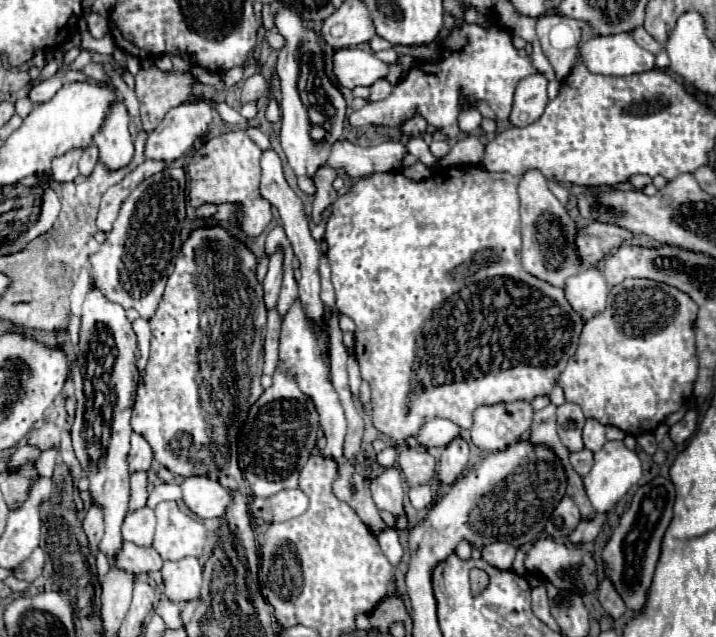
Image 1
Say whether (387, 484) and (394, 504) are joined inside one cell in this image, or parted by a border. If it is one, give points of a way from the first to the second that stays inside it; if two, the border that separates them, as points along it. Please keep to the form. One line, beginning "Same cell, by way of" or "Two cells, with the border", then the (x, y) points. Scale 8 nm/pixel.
Same cell, by way of (395, 492)

